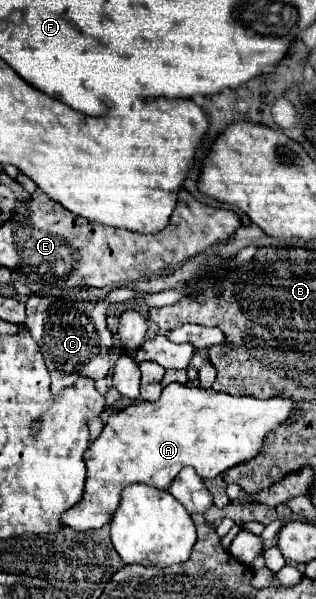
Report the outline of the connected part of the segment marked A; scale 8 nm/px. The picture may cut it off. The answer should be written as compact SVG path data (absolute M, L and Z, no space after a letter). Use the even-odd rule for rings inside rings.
M168 384L162 390L162 396L156 402L134 402L128 408L112 414L102 430L102 434L90 442L90 448L84 452L86 464L86 486L82 500L66 510L60 518L62 526L68 526L78 532L102 528L112 520L114 510L120 504L120 492L134 482L144 482L148 486L156 486L160 490L168 490L172 480L184 466L192 466L202 480L216 478L224 470L248 462L256 456L256 452L264 446L266 434L282 424L288 416L292 416L294 404L288 398L268 398L258 400L252 396L230 396L202 388L188 388L184 384Z

